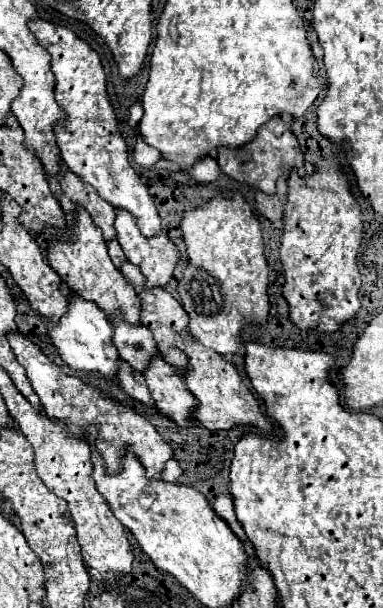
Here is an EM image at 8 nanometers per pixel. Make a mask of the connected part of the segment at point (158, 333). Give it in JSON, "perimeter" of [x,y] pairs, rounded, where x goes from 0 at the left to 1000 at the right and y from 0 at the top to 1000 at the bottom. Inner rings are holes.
{"perimeter":[[[337,429],[316,436],[316,449],[337,459],[368,492],[368,531],[384,535],[410,558],[441,558],[441,551],[452,548],[488,551],[493,521],[441,479],[431,479],[426,472],[379,472],[373,449]],[[420,538],[431,538],[431,544],[420,544]]]}

